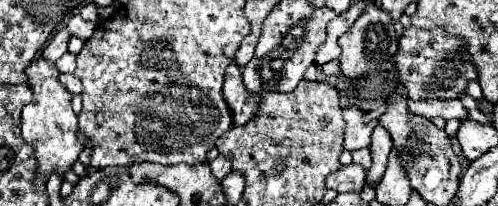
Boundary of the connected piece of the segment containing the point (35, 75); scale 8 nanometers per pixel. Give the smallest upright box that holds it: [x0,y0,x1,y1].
[23,57,83,179]

